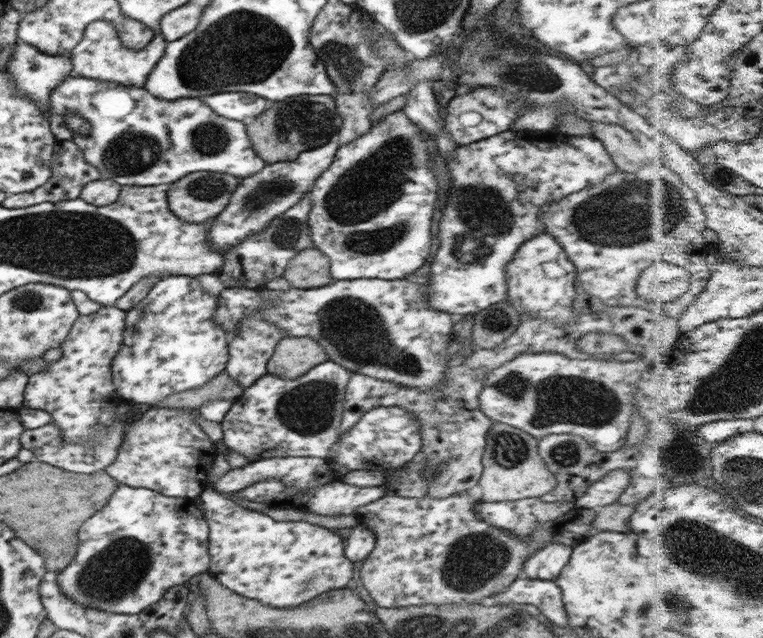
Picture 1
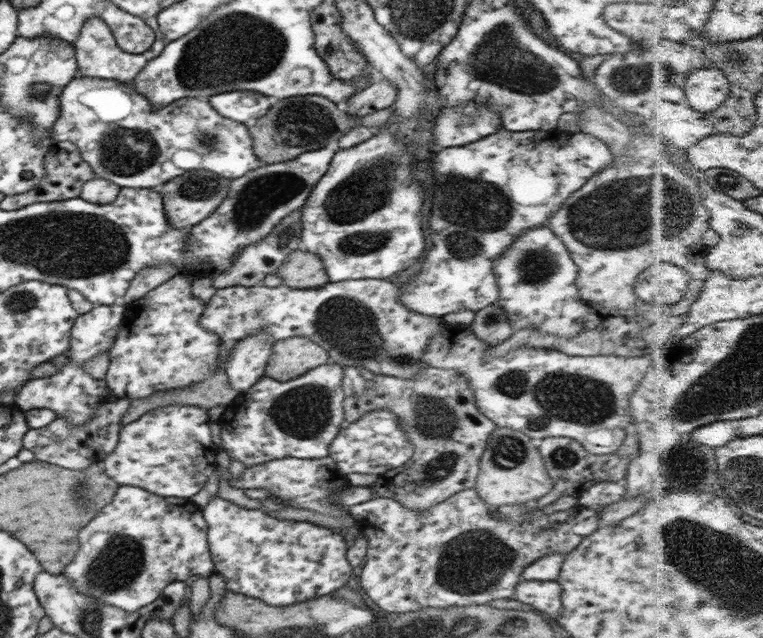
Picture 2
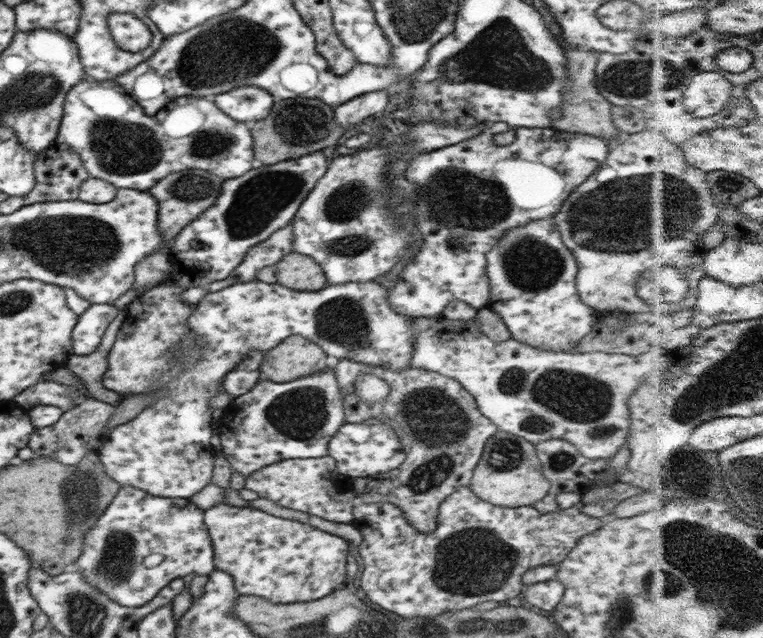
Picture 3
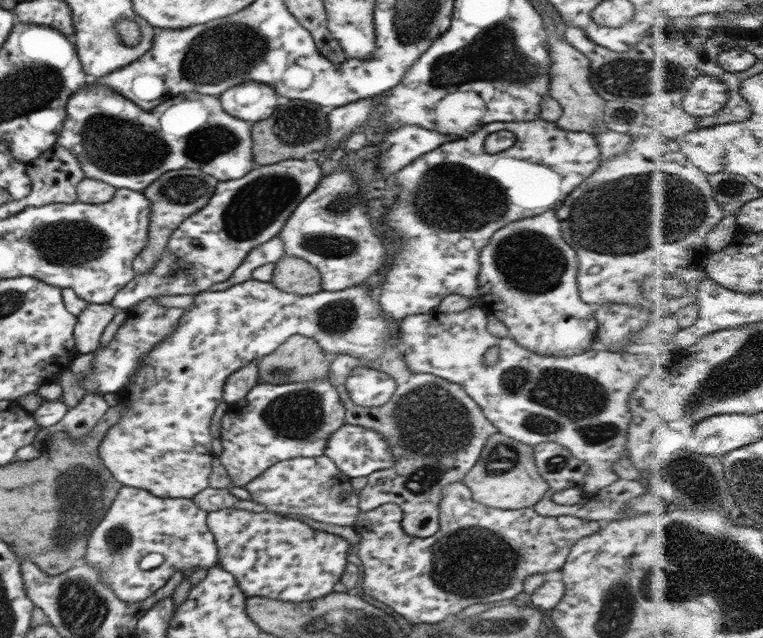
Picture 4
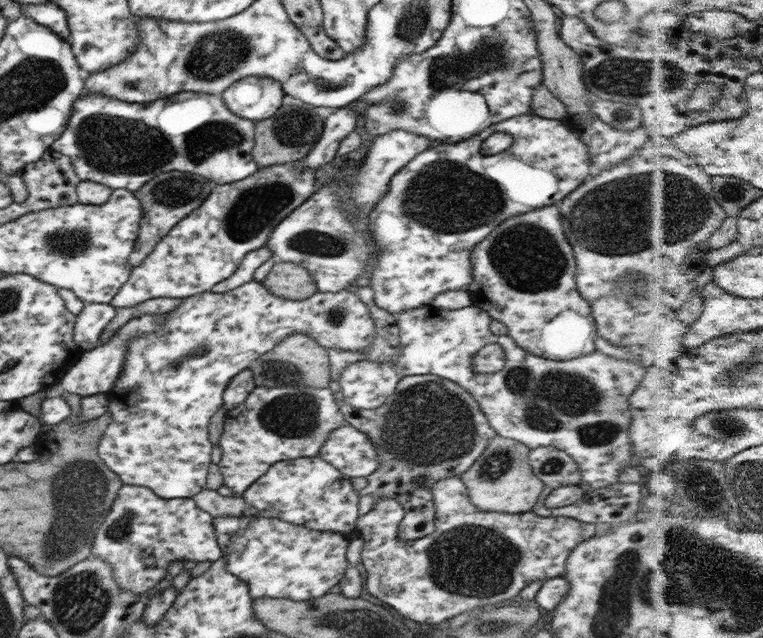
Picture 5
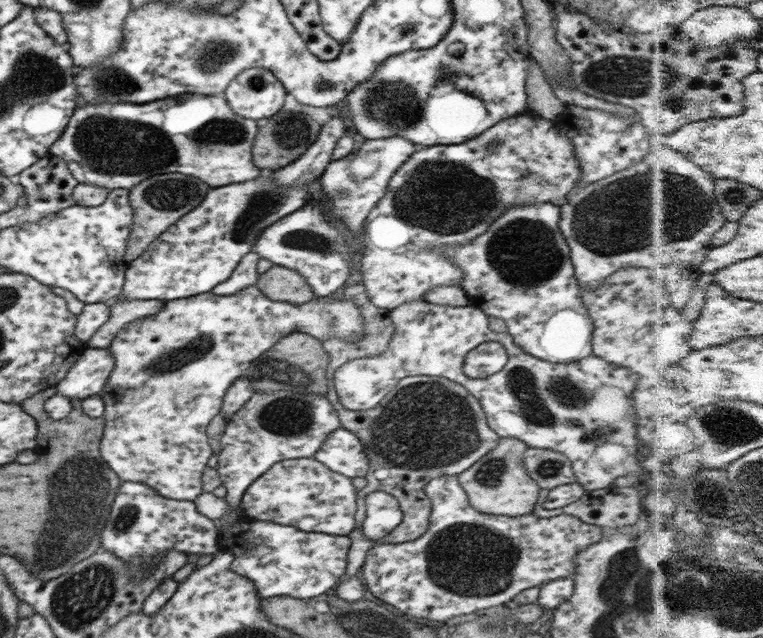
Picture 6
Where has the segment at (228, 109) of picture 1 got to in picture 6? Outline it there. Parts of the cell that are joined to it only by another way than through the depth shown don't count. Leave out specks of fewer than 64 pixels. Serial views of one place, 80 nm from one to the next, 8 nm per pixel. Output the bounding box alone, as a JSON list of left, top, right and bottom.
[222,68,286,121]

